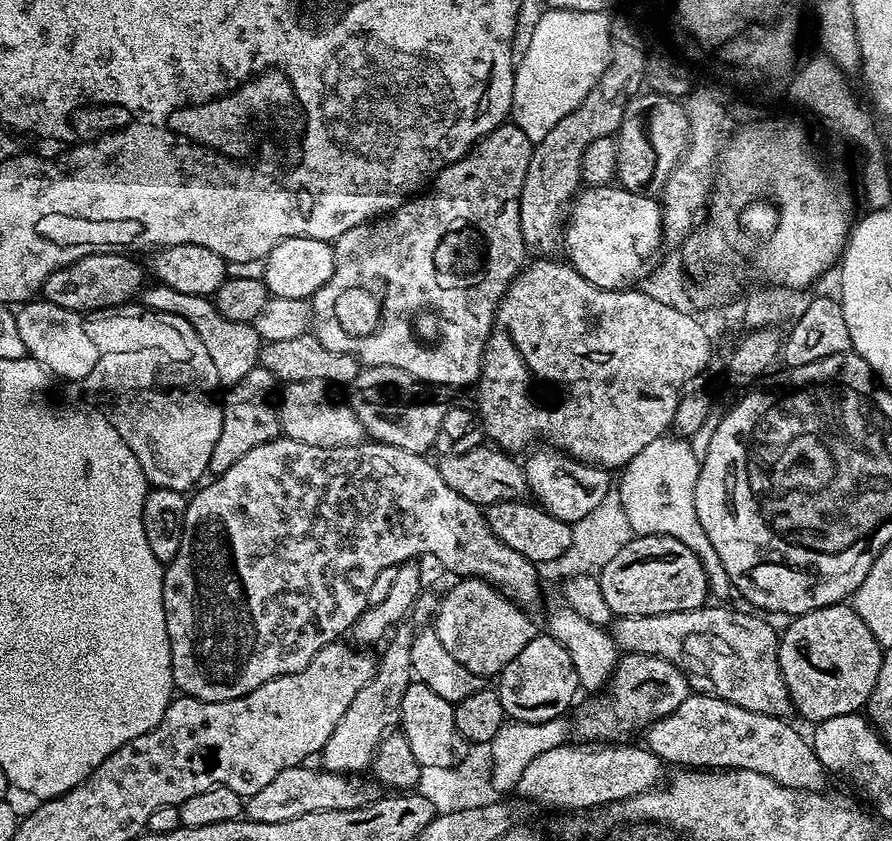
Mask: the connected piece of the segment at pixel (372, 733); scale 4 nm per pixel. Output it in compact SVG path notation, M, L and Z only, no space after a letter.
M408 622L396 625L390 639L383 645L384 653L379 653L375 678L366 682L366 686L362 686L358 694L354 694L354 702L350 702L346 714L338 718L338 726L334 726L334 734L330 734L322 753L323 767L327 771L363 773L371 765L372 755L380 745L381 738L399 725L402 694L406 694L408 685L414 680L410 666L413 631L413 625L408 625Z

